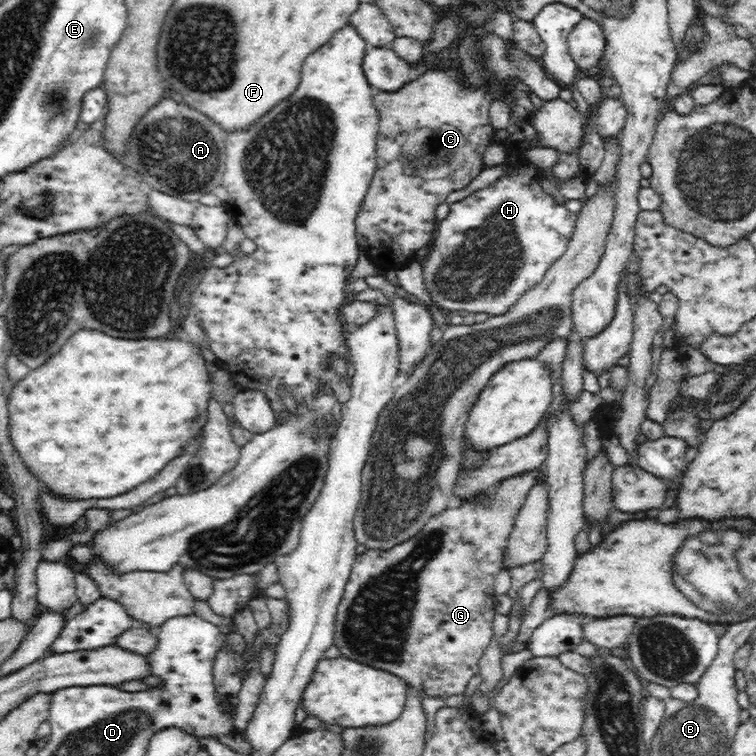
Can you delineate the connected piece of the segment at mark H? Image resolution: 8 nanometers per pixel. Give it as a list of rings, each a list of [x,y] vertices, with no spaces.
[[[514,162],[510,168],[515,173],[474,192],[465,200],[450,204],[450,213],[437,224],[433,237],[436,244],[430,244],[432,252],[423,274],[426,290],[440,309],[503,315],[527,290],[534,288],[566,252],[575,230],[576,215],[548,196],[538,182],[532,182],[536,176],[534,166],[528,168]]]

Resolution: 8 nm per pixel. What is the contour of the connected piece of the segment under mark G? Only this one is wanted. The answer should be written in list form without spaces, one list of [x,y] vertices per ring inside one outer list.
[[[534,469],[530,473],[522,473],[520,476],[508,477],[502,481],[495,490],[486,493],[484,498],[478,499],[476,502],[465,502],[465,504],[455,503],[439,515],[433,516],[412,538],[404,541],[402,544],[390,547],[389,549],[368,549],[366,553],[357,555],[352,565],[351,575],[346,583],[342,600],[337,608],[335,620],[334,645],[342,650],[342,656],[380,668],[380,670],[388,670],[396,676],[400,676],[412,690],[423,690],[424,695],[433,698],[440,697],[446,700],[450,696],[462,695],[467,690],[468,682],[479,672],[479,660],[484,654],[486,647],[492,639],[492,622],[497,615],[496,609],[493,607],[493,586],[495,576],[503,568],[500,564],[500,558],[506,548],[506,542],[513,526],[516,516],[523,506],[524,499],[530,494],[531,487],[536,482],[544,478],[544,471]]]

